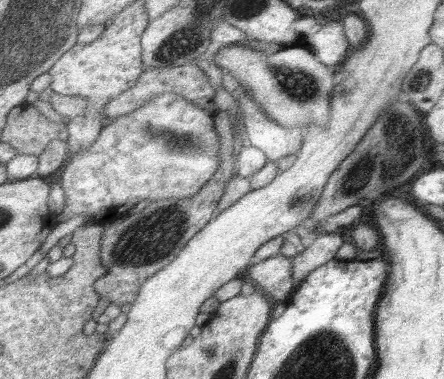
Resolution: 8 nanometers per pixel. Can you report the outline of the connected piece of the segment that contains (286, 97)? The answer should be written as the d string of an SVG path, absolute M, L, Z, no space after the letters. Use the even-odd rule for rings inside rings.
M238 44L238 46L228 46L224 50L218 50L214 62L224 72L232 74L238 84L244 84L246 88L252 88L252 98L264 108L266 116L272 118L274 122L278 122L282 126L302 124L302 130L304 130L304 126L308 126L308 122L318 122L318 124L328 122L330 94L332 94L332 88L336 86L332 82L334 72L330 72L330 68L326 64L322 64L310 50L298 48L298 46L292 44L292 48L284 48L284 50L278 50L278 52L270 54L270 56L264 56L262 52L256 52L256 48L250 50L250 48L244 48L242 44Z

